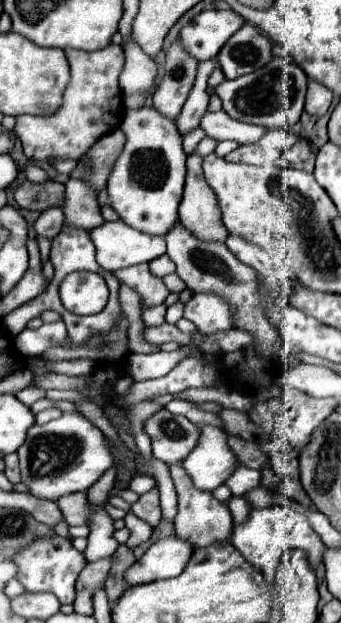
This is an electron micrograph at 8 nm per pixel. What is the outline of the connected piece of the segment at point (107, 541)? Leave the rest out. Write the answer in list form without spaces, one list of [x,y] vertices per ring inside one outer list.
[[[91,506],[93,508],[93,518],[89,524],[89,544],[85,550],[85,558],[87,562],[95,562],[99,558],[109,558],[113,556],[113,552],[117,550],[119,542],[113,538],[113,520],[109,518],[109,514],[103,510],[103,506]]]

